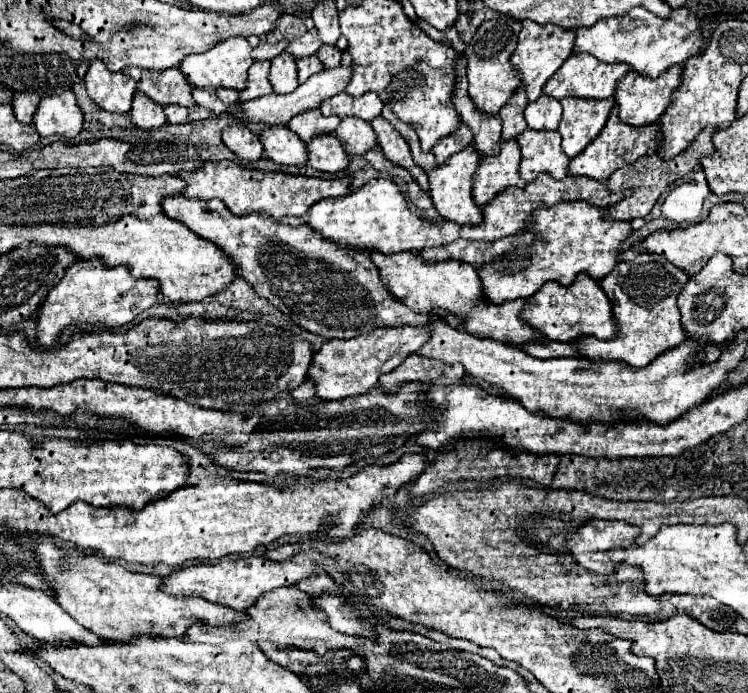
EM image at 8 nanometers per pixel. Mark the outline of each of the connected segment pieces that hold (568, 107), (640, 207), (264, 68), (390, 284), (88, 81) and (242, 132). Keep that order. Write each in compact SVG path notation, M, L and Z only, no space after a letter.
M562 98L564 116L560 122L562 150L568 158L578 156L604 128L614 100L586 100L586 98Z
M708 126L706 130L702 130L700 136L690 144L690 148L686 148L684 152L680 152L680 154L678 154L676 158L672 158L672 160L664 160L664 158L660 156L660 152L654 152L654 154L650 154L650 156L640 156L634 164L616 170L616 172L610 176L610 180L606 182L608 188L610 188L610 190L618 190L618 192L632 188L632 196L628 196L628 198L620 200L618 204L606 208L604 214L606 214L608 218L612 218L612 220L644 218L644 216L654 208L654 204L658 202L660 194L666 192L666 188L670 188L670 186L672 186L676 180L680 180L686 172L692 172L692 170L700 164L702 156L714 154L712 134L714 134L716 130L718 130L716 126Z
M254 62L248 70L248 88L240 92L238 102L244 104L248 100L266 96L272 92L272 84L268 80L268 70L270 70L270 62Z
M372 250L370 256L380 270L382 284L386 284L386 288L400 302L404 302L410 310L418 314L430 314L436 308L442 308L458 316L462 320L462 328L468 334L508 344L526 344L542 340L536 328L530 328L530 324L524 324L524 320L520 318L520 310L524 308L526 300L512 300L506 304L494 304L490 300L484 300L486 296L482 292L478 270L470 264L462 264L458 260L424 262L412 252L398 252L398 256L382 256L382 252Z
M92 60L84 78L88 96L110 112L130 112L132 96L136 92L134 80L122 72L110 72L102 60Z
M244 124L226 128L222 134L222 140L240 160L256 162L256 160L264 158L264 148L262 148L260 138L254 132L250 132Z

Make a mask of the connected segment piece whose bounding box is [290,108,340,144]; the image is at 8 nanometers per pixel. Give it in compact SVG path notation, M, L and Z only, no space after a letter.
M308 110L302 112L300 116L294 116L290 120L290 130L296 132L300 136L302 142L310 142L314 136L322 136L322 134L334 134L334 130L338 128L340 118L338 116L322 116L322 112L316 110Z

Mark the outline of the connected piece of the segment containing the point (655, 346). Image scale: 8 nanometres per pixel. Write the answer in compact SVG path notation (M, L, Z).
M642 252L632 262L620 262L606 280L600 282L606 296L612 300L614 318L618 322L618 336L612 342L598 340L594 336L586 336L578 340L580 356L590 360L618 360L630 366L642 368L650 360L658 358L662 352L682 344L688 340L688 332L684 332L680 324L680 312L676 306L678 294L688 282L688 274L682 268L672 266L660 254Z

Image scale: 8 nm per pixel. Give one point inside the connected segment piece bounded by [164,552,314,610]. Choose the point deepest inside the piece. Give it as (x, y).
(238, 583)

